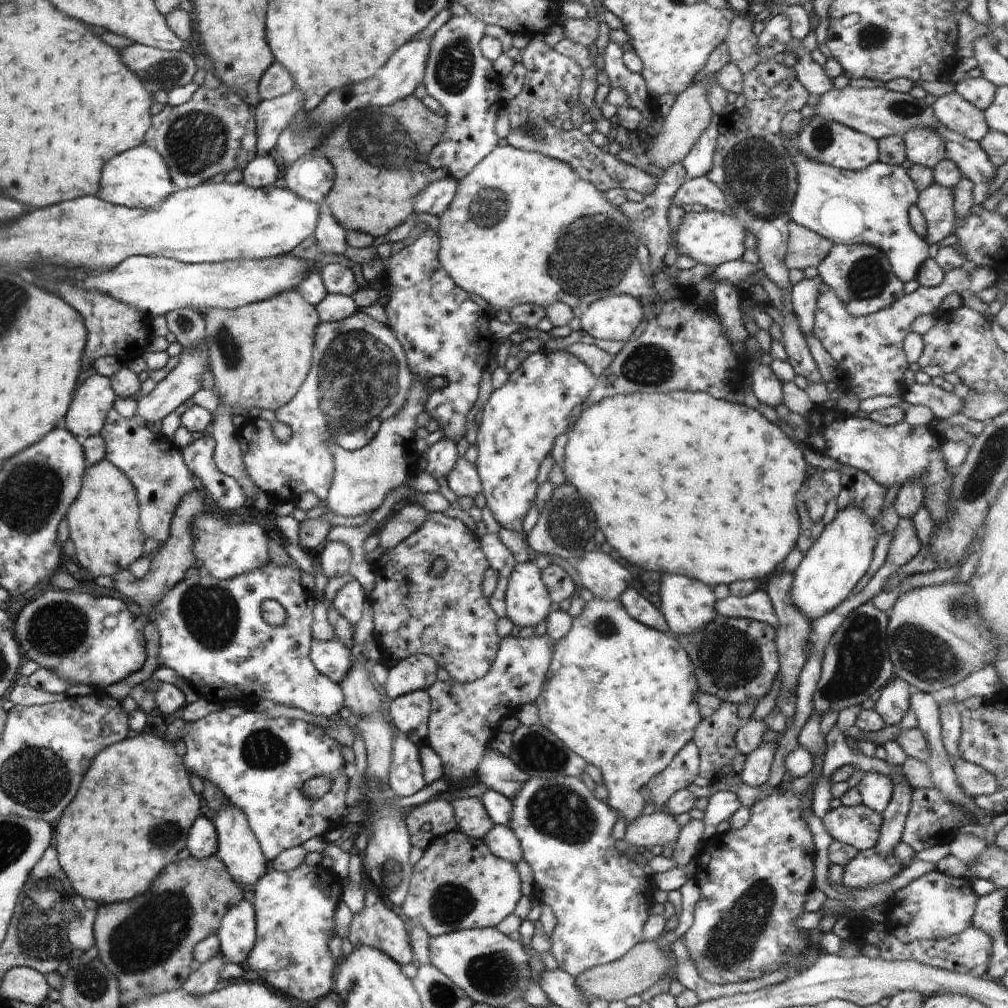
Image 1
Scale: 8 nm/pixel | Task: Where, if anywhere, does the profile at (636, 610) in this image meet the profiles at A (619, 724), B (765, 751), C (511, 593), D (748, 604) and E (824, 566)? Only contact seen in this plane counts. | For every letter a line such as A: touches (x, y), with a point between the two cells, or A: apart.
A: touches (640, 622)
B: apart
C: apart
D: apart
E: apart

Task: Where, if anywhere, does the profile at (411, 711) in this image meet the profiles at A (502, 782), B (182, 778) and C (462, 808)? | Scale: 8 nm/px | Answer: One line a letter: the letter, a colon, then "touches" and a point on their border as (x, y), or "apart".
A: apart
B: apart
C: apart

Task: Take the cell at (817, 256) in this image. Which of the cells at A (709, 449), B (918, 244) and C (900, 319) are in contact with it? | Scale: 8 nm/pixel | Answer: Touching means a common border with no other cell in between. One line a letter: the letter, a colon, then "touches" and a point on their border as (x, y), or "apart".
A: apart
B: touches (812, 231)
C: apart

